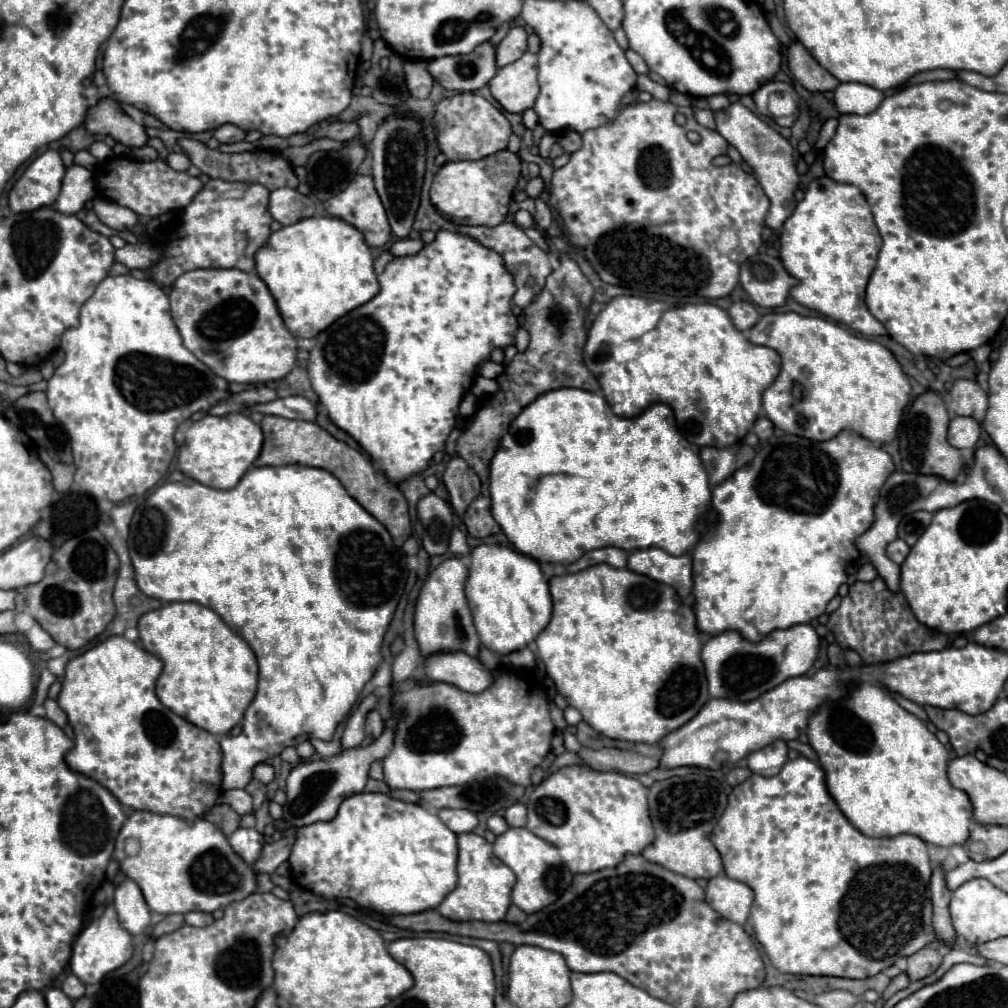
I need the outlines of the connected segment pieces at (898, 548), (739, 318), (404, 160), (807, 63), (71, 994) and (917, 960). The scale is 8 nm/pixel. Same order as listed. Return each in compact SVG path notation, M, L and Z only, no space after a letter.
M900 538L892 540L892 542L888 544L888 548L886 548L886 554L888 554L888 558L890 558L890 560L894 560L896 564L902 564L908 552L910 552L908 544L906 544L904 540L900 540Z
M744 300L734 302L734 304L728 308L728 314L730 314L734 326L736 326L738 330L742 330L742 332L748 330L750 326L754 326L754 322L758 322L758 312L756 312L756 308L754 308L750 302L744 302Z
M392 116L378 126L378 132L370 144L372 150L372 176L378 196L386 208L390 228L398 238L406 238L412 230L414 214L420 204L420 186L426 168L426 140L422 138L422 126L414 118Z
M800 42L788 46L788 66L794 78L810 92L828 92L840 84L828 70L818 66Z
M70 974L66 980L64 980L64 984L62 984L62 990L64 990L64 994L68 996L68 998L72 998L72 1000L78 1000L78 998L82 998L84 996L84 984L74 976L74 974Z
M924 946L916 954L908 958L908 968L906 974L912 982L930 976L938 966L942 964L942 954L934 946Z

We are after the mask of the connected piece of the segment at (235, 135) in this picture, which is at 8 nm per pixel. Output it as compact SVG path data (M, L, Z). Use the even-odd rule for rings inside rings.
M224 124L220 128L214 130L214 138L218 142L226 142L226 144L232 144L232 142L242 142L246 138L246 130L234 126L234 124Z

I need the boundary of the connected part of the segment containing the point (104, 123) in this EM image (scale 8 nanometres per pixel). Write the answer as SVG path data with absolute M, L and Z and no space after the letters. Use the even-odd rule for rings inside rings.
M110 96L100 98L94 106L88 108L84 128L88 134L102 134L102 136L112 136L114 140L136 148L144 146L148 142L144 126L136 124L124 108Z

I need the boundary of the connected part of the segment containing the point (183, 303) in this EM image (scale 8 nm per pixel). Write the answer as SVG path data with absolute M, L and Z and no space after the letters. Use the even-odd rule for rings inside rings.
M254 270L186 272L170 290L170 308L184 346L228 382L264 384L284 378L296 366L296 338L286 330L270 290Z

